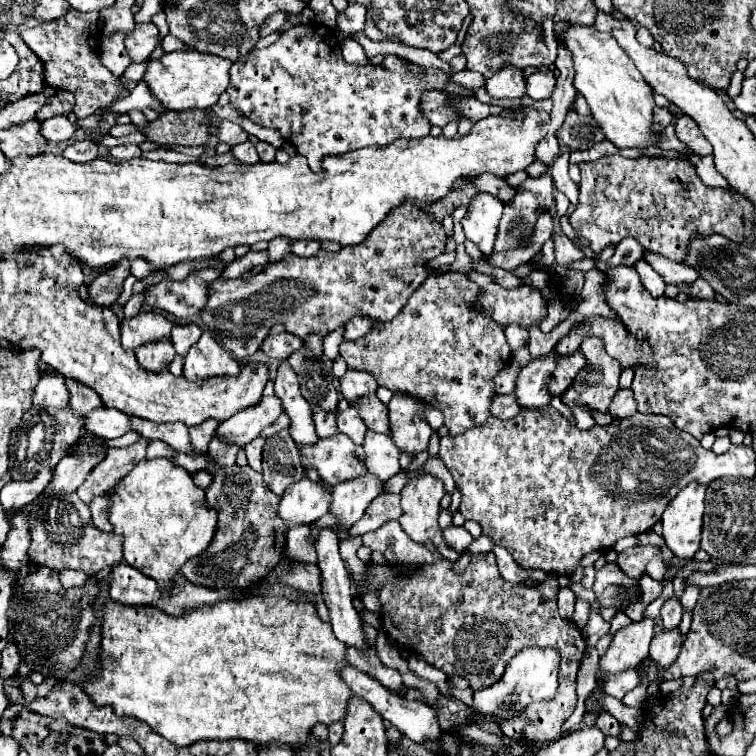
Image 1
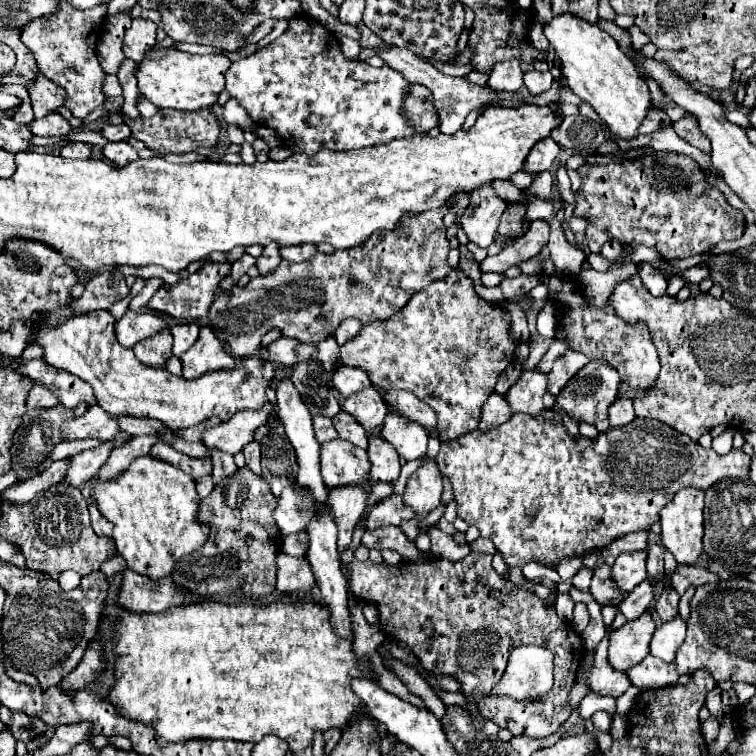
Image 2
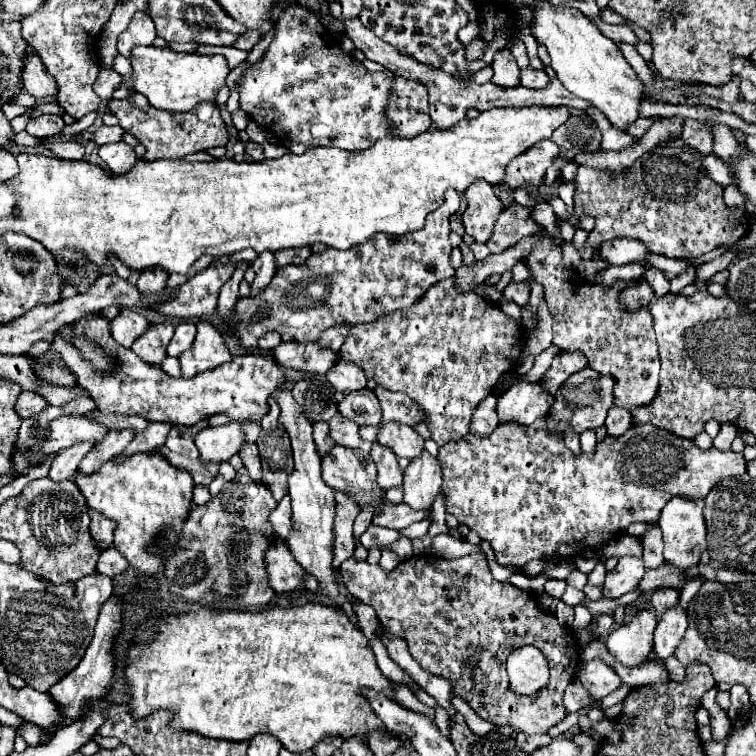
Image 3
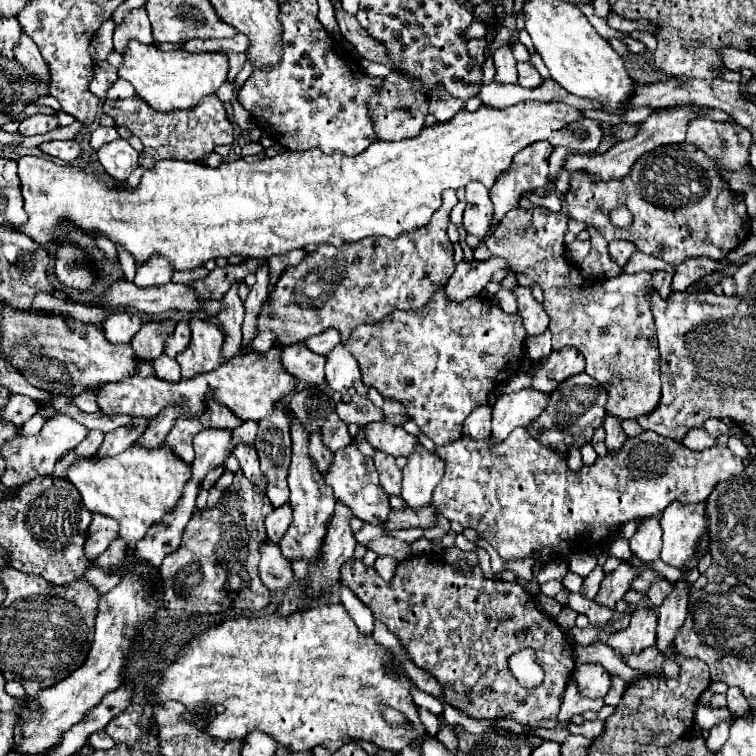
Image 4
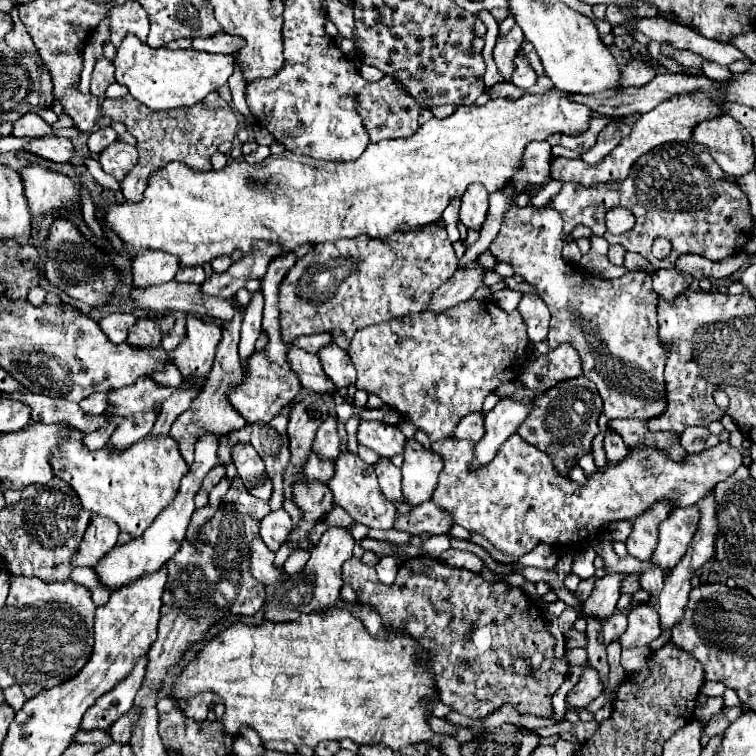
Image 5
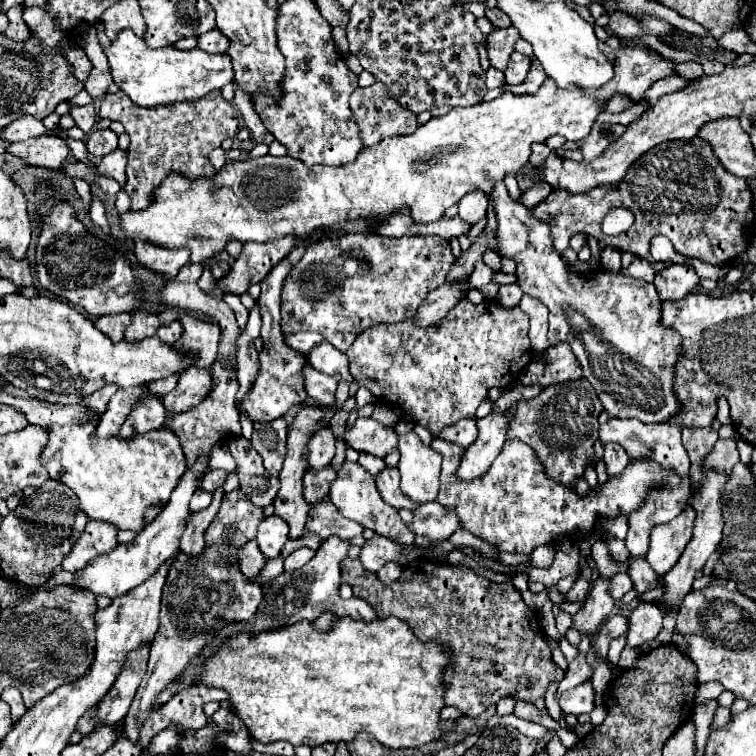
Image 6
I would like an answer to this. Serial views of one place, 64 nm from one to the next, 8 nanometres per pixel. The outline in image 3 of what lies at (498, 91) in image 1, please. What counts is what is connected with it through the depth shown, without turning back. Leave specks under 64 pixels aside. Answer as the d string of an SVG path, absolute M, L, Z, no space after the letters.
M508 48L496 52L492 68L494 68L494 78L492 78L494 84L504 88L514 88L520 84L520 68Z

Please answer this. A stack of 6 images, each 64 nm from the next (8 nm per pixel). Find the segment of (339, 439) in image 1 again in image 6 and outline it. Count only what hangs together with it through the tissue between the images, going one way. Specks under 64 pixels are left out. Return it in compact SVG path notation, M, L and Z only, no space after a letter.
M346 462L342 466L342 470L338 472L338 478L332 482L332 488L330 488L330 500L332 504L338 508L338 512L358 524L362 524L364 528L370 528L374 530L376 534L380 536L386 536L398 544L404 544L404 546L410 546L414 542L414 534L406 528L406 524L402 522L402 518L398 516L398 510L392 508L390 504L386 504L380 496L380 492L376 490L376 482L374 478L356 462Z

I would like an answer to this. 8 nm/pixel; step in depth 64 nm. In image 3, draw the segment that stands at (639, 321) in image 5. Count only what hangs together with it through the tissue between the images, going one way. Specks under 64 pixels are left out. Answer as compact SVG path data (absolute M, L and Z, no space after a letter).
M514 204L514 206L502 210L502 214L498 216L498 220L494 224L494 232L492 232L486 246L490 248L492 254L504 252L506 248L516 246L524 236L538 234L538 232L542 236L542 242L536 244L536 248L532 248L528 258L524 258L524 264L530 270L530 274L534 276L534 280L544 286L544 300L546 300L546 304L550 308L550 314L552 314L552 320L554 320L554 340L552 340L552 344L556 344L558 348L564 348L564 350L582 352L588 358L588 366L592 366L598 374L610 374L616 380L616 388L614 388L614 404L616 406L626 408L626 410L634 410L638 406L650 404L654 400L656 392L658 392L658 372L660 372L660 358L658 358L658 344L656 344L656 336L654 336L654 328L652 328L652 314L648 312L648 308L640 308L636 312L626 312L620 304L620 292L624 288L630 288L632 284L636 284L636 280L640 280L640 278L634 278L634 280L628 280L628 282L618 280L618 282L612 284L612 288L604 288L600 284L594 284L594 282L582 278L576 270L564 268L562 248L560 248L560 242L562 242L560 232L550 234L544 226L534 222L532 210L528 210L520 204Z

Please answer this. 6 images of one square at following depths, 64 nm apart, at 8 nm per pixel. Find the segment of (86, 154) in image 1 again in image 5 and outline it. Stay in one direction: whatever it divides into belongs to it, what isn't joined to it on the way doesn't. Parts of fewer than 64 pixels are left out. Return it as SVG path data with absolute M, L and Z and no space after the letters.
M58 136L32 138L28 144L22 146L22 150L50 162L68 162L74 156L72 142L68 138L58 138Z

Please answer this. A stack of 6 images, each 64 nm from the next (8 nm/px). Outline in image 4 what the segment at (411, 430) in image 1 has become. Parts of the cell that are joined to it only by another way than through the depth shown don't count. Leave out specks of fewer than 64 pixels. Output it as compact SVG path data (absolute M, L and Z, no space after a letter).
M376 422L376 424L368 424L362 428L364 430L364 438L366 442L380 450L380 452L386 452L390 456L408 456L414 446L418 444L418 438L416 436L410 436L402 430L402 426L394 426L390 422Z

